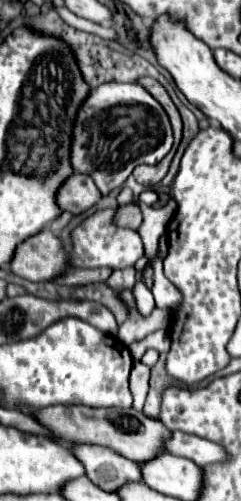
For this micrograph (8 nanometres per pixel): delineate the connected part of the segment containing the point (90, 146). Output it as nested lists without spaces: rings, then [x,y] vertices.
[[[112,81],[92,89],[88,101],[84,101],[84,105],[80,107],[80,117],[76,117],[76,129],[72,141],[72,167],[76,169],[76,173],[90,175],[96,187],[102,191],[102,195],[108,195],[112,189],[120,187],[128,179],[134,167],[142,163],[156,165],[166,157],[170,149],[172,149],[172,127],[162,105],[140,83]]]

